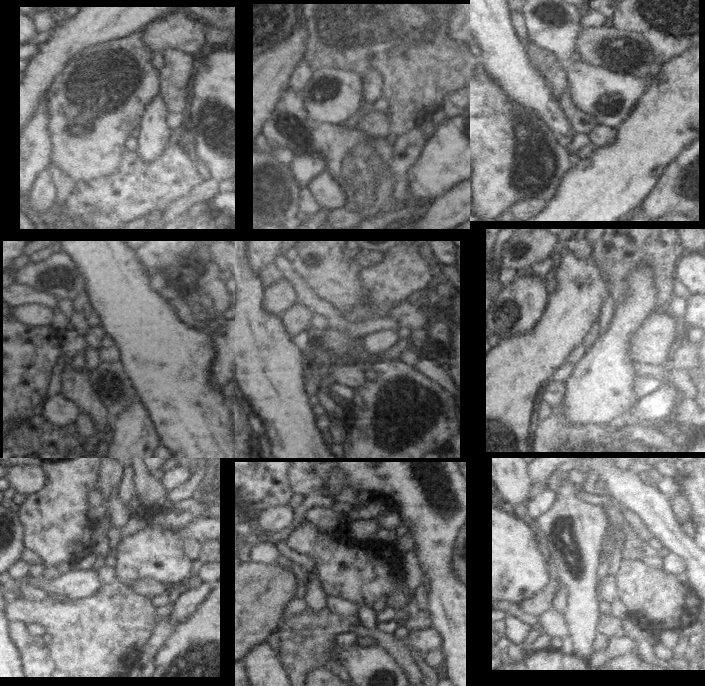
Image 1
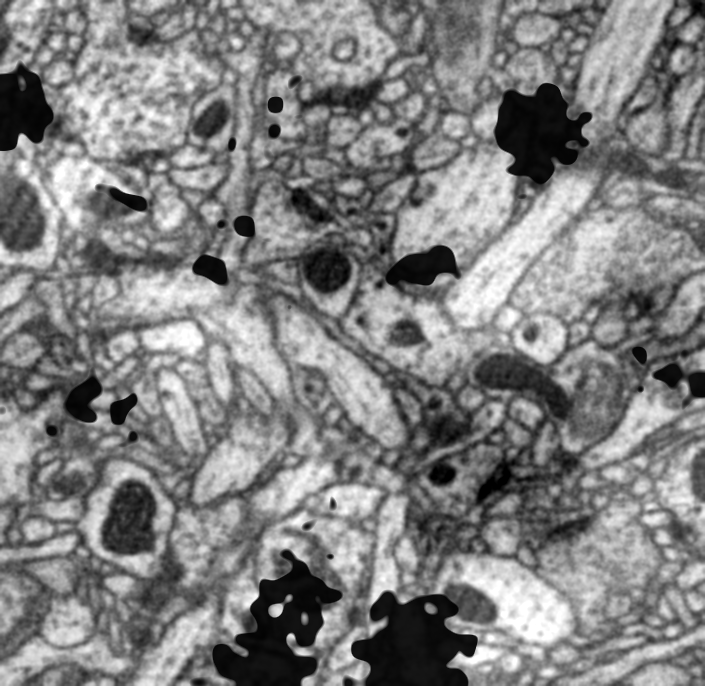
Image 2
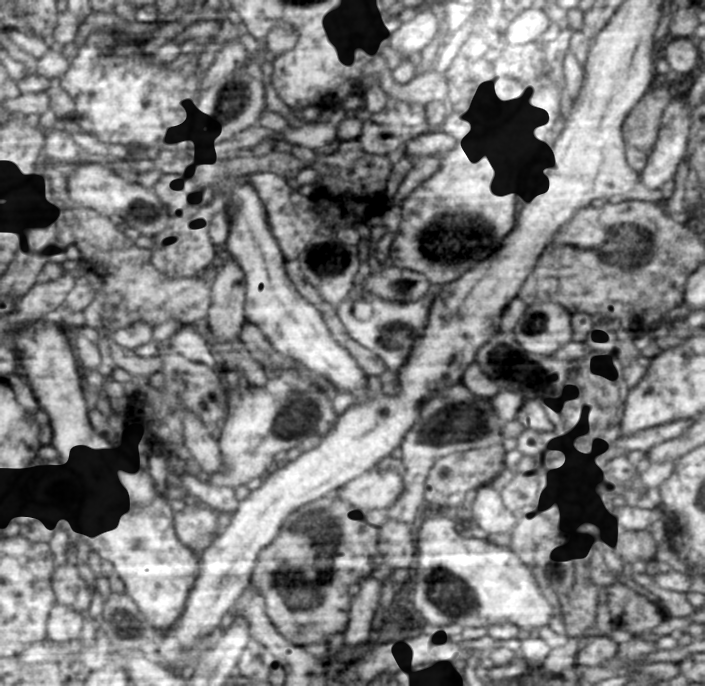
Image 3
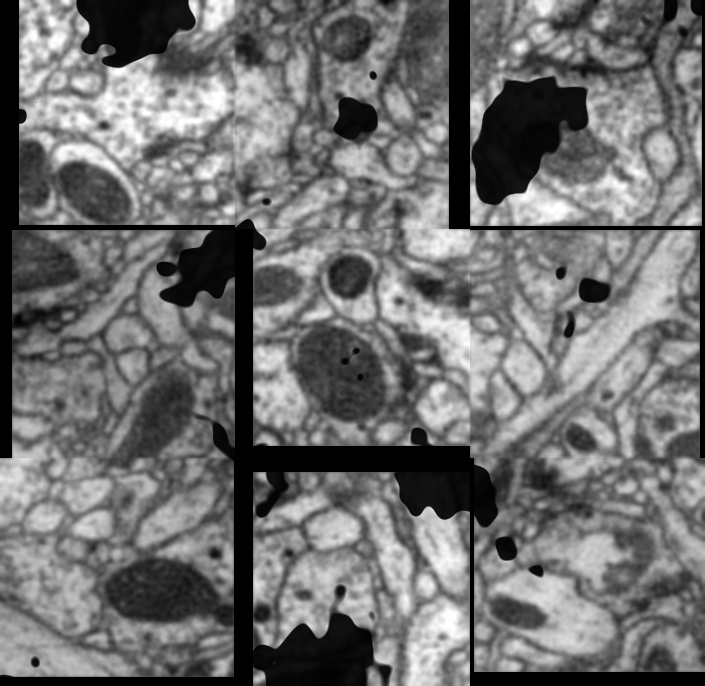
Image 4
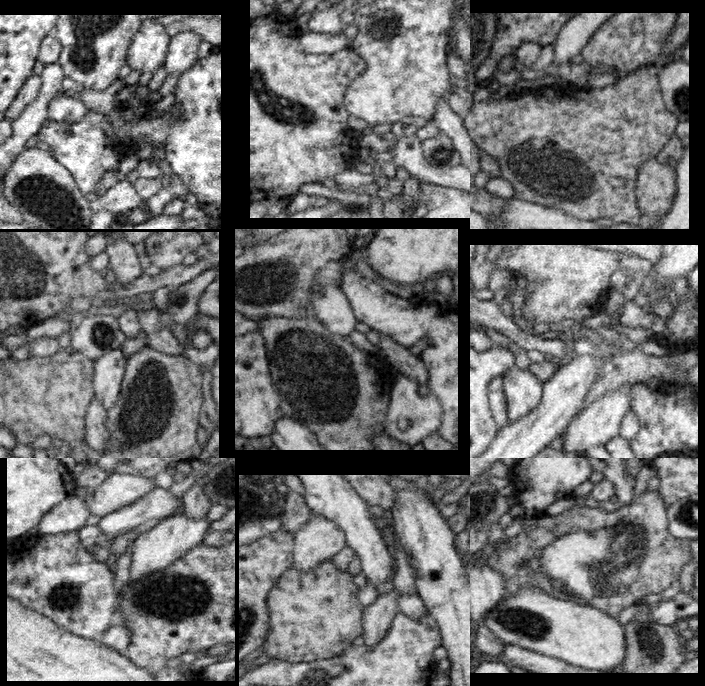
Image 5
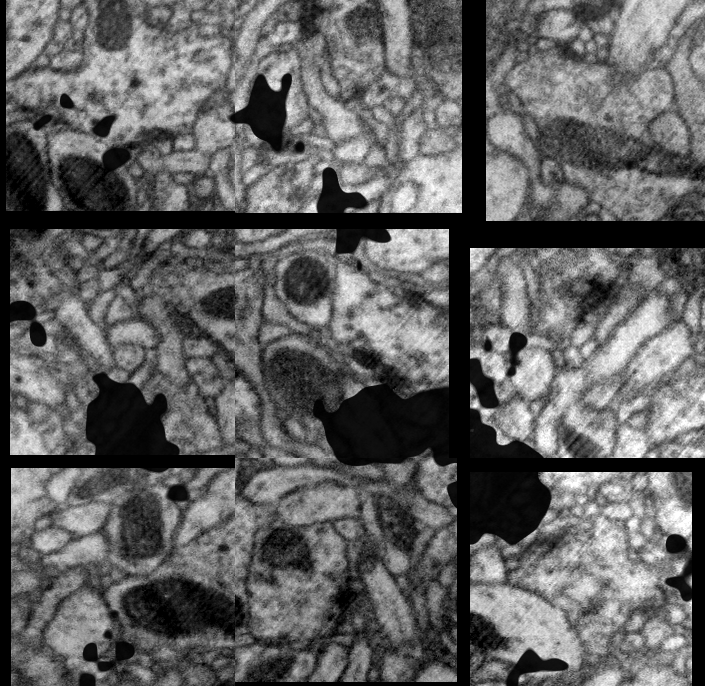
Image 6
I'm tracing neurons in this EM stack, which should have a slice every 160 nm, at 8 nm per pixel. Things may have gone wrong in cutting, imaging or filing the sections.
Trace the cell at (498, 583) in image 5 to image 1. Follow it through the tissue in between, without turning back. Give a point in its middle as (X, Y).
(506, 466)

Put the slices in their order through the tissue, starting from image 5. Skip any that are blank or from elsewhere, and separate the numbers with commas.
5, 4, 6, 2, 3, 1

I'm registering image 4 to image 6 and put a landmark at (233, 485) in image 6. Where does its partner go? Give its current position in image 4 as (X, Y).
(220, 465)

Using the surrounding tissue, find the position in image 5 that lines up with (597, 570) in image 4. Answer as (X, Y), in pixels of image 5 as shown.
(587, 571)

